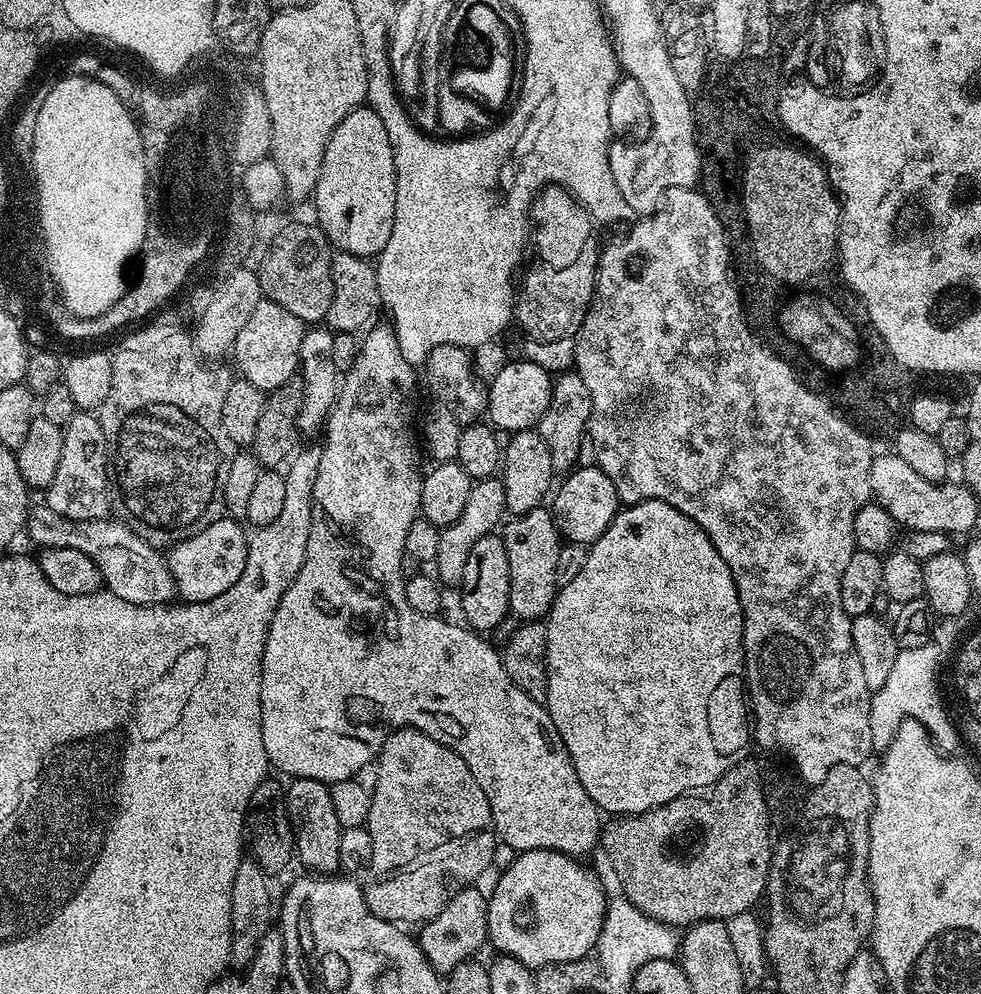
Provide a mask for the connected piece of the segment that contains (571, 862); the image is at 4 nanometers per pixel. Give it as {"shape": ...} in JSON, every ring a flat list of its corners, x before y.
{"shape":[[549,848,519,853,516,861,501,874,488,896,488,940,497,953,518,958,530,969,548,964,585,959,600,941,606,895,600,880,575,856]]}

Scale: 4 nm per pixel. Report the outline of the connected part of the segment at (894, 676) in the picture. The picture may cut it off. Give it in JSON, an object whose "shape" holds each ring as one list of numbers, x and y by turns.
{"shape":[[923,644,913,648,901,648,894,661,894,668,886,679,885,685,874,692,872,705,870,706,870,734,872,735,872,747,883,750,894,738,898,726,907,715,918,716,924,720,932,732,936,733,939,740,948,748,954,743,953,730,949,727,948,719,945,719,941,711,940,700,937,700,935,669,938,663,938,646,935,644]]}

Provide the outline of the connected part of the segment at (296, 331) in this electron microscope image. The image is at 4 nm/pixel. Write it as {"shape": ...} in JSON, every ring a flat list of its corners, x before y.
{"shape":[[261,299,258,306,254,306,254,314,242,326,234,345,234,364,239,375,246,382,258,386,265,394,274,391,278,386,290,382,300,367,300,351,306,325,290,310,282,310,272,300]]}

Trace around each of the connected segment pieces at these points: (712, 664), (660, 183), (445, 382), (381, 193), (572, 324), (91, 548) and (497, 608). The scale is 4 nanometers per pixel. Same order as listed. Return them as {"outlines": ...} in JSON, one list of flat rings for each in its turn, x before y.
{"outlines":[[[644,500,640,504,621,507,620,511,616,513,616,517,610,522,608,529,588,548,588,557,586,563,582,565,582,570,572,581,559,585,552,608,547,614,546,623,548,625,548,698,546,707,554,726,558,730,558,734,562,738,562,742,566,746,574,770,578,774,578,782,582,782,582,790,586,790,586,794,590,794,590,798,601,813,615,814,617,817,636,816,639,812,657,808,674,798,685,795,689,790,707,789,718,777,729,772,741,757,749,751,750,745,747,742,746,722,750,719,750,704,746,699,746,684,742,679,744,676,744,611,740,605,736,583,730,574,730,566,726,566,722,554,718,554,714,542,710,542,707,534,691,518,678,510,674,510,674,506,670,506,661,500]],[[660,80,660,84,652,84,652,92,648,92,648,88,642,90,645,91,646,98,650,98,652,124,647,138,630,143,616,140,608,148,610,172,614,182,622,196,628,198,627,203,632,209,636,211,640,208,640,216,646,213,646,208,652,206,658,188,664,188,668,184,690,184,698,168,696,150,690,136,688,106,678,82]],[[439,344,428,355,428,413,422,424,422,444,436,462,455,461,458,454,458,438,472,424,481,419,488,403,486,384,478,375,473,363,473,353,453,344]],[[357,110,346,114,342,122,330,134,326,154,322,158,322,170,314,189,316,212,320,228,326,234,333,249,343,250,355,256,379,257,384,241,392,233,392,201,394,199,394,173,390,138,384,134,382,118,371,110]],[[584,245,570,266,539,266,526,273,514,296,514,320,517,325,520,323,521,330,525,332,523,335,534,340,575,337,592,305,598,264,599,254]],[[47,506,29,507,26,521,26,533,37,544,37,549,45,548,69,548,78,550,81,554,86,554,94,566,98,566,103,587,109,592,118,594,118,598,123,598,126,602,135,604,168,604,176,596,176,583,168,569,168,561,151,544,147,544,134,530,130,530,125,524,121,524,115,518,105,518,102,520,71,520,62,518,62,514,54,514]],[[500,534,483,536,470,549,470,558,466,558,466,570,458,586,460,608,464,611,463,623,481,633,491,633,509,615,510,609,510,558,506,558,504,537]]]}

